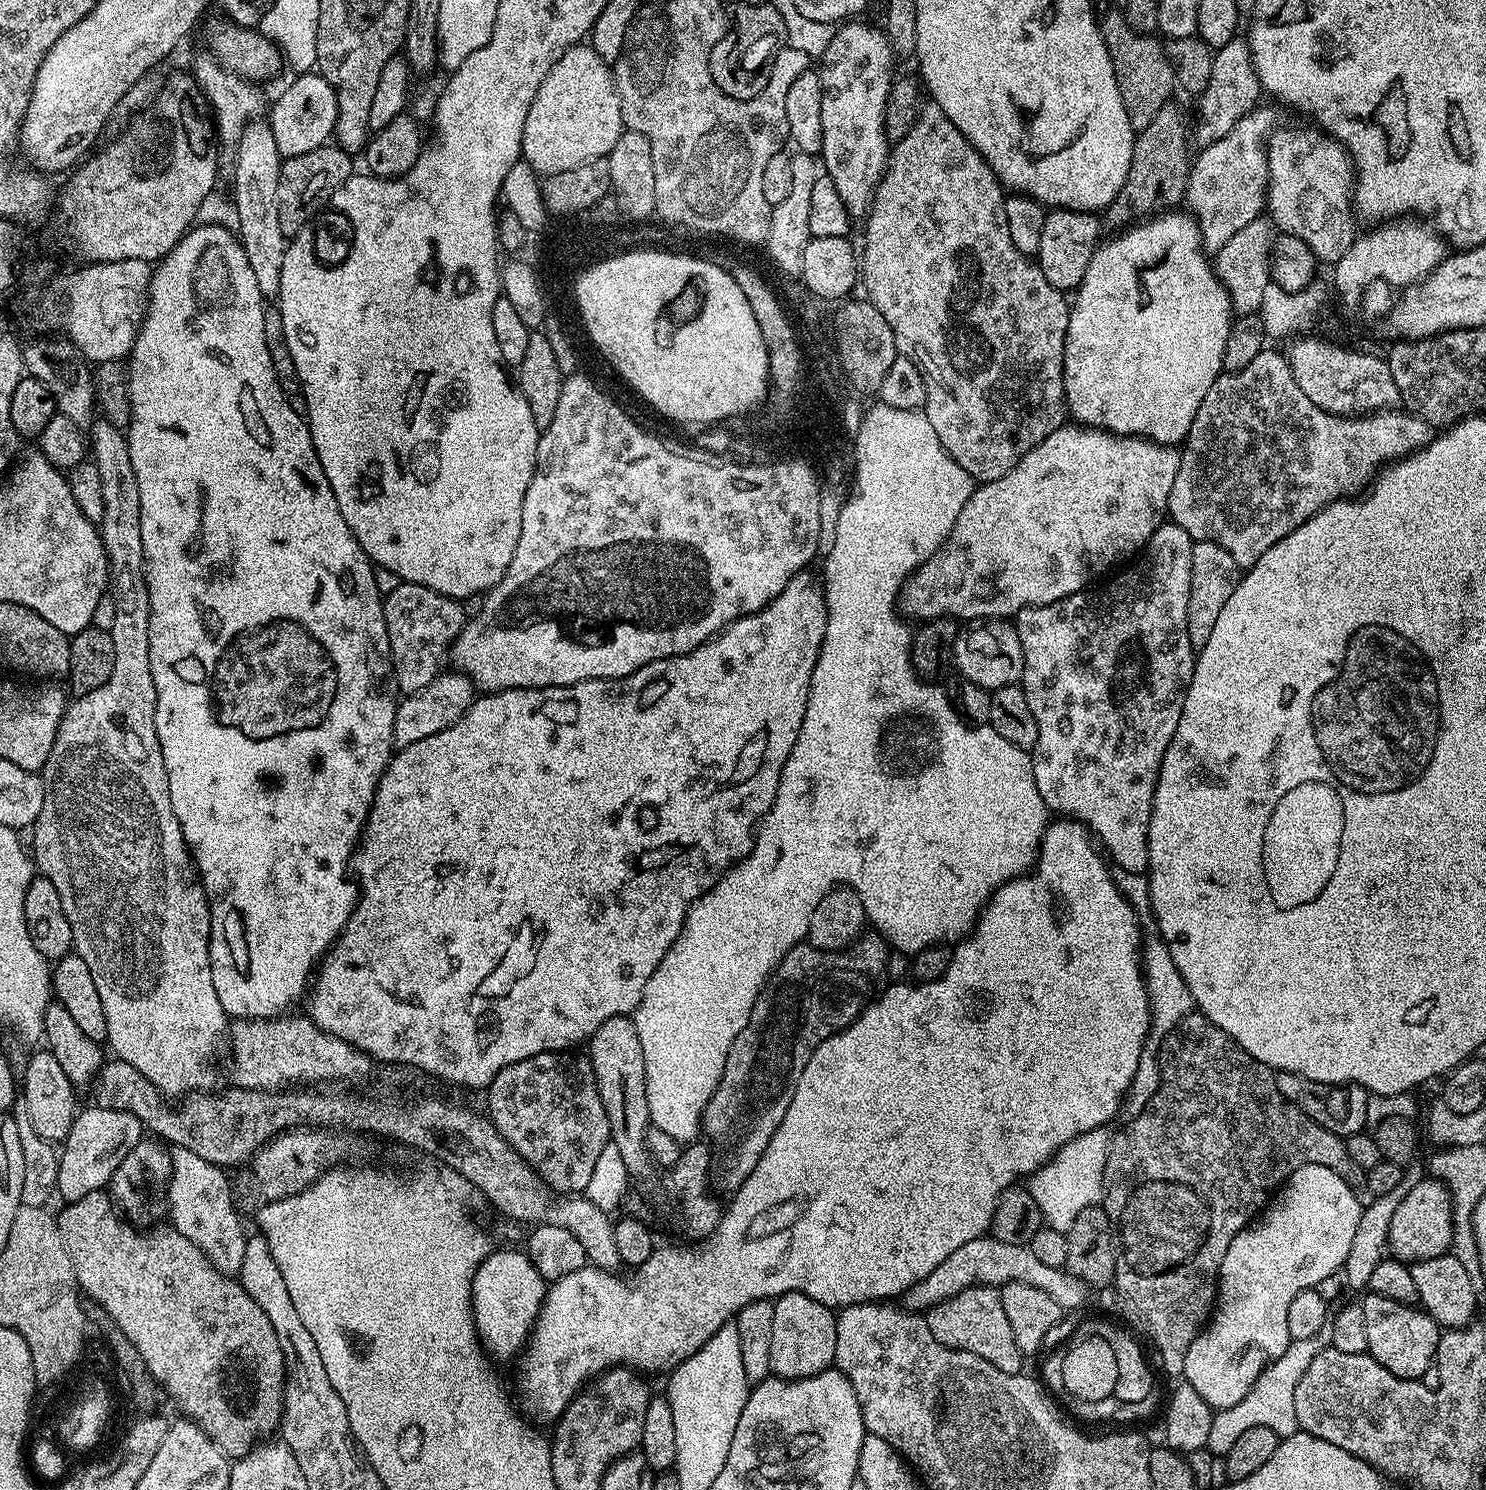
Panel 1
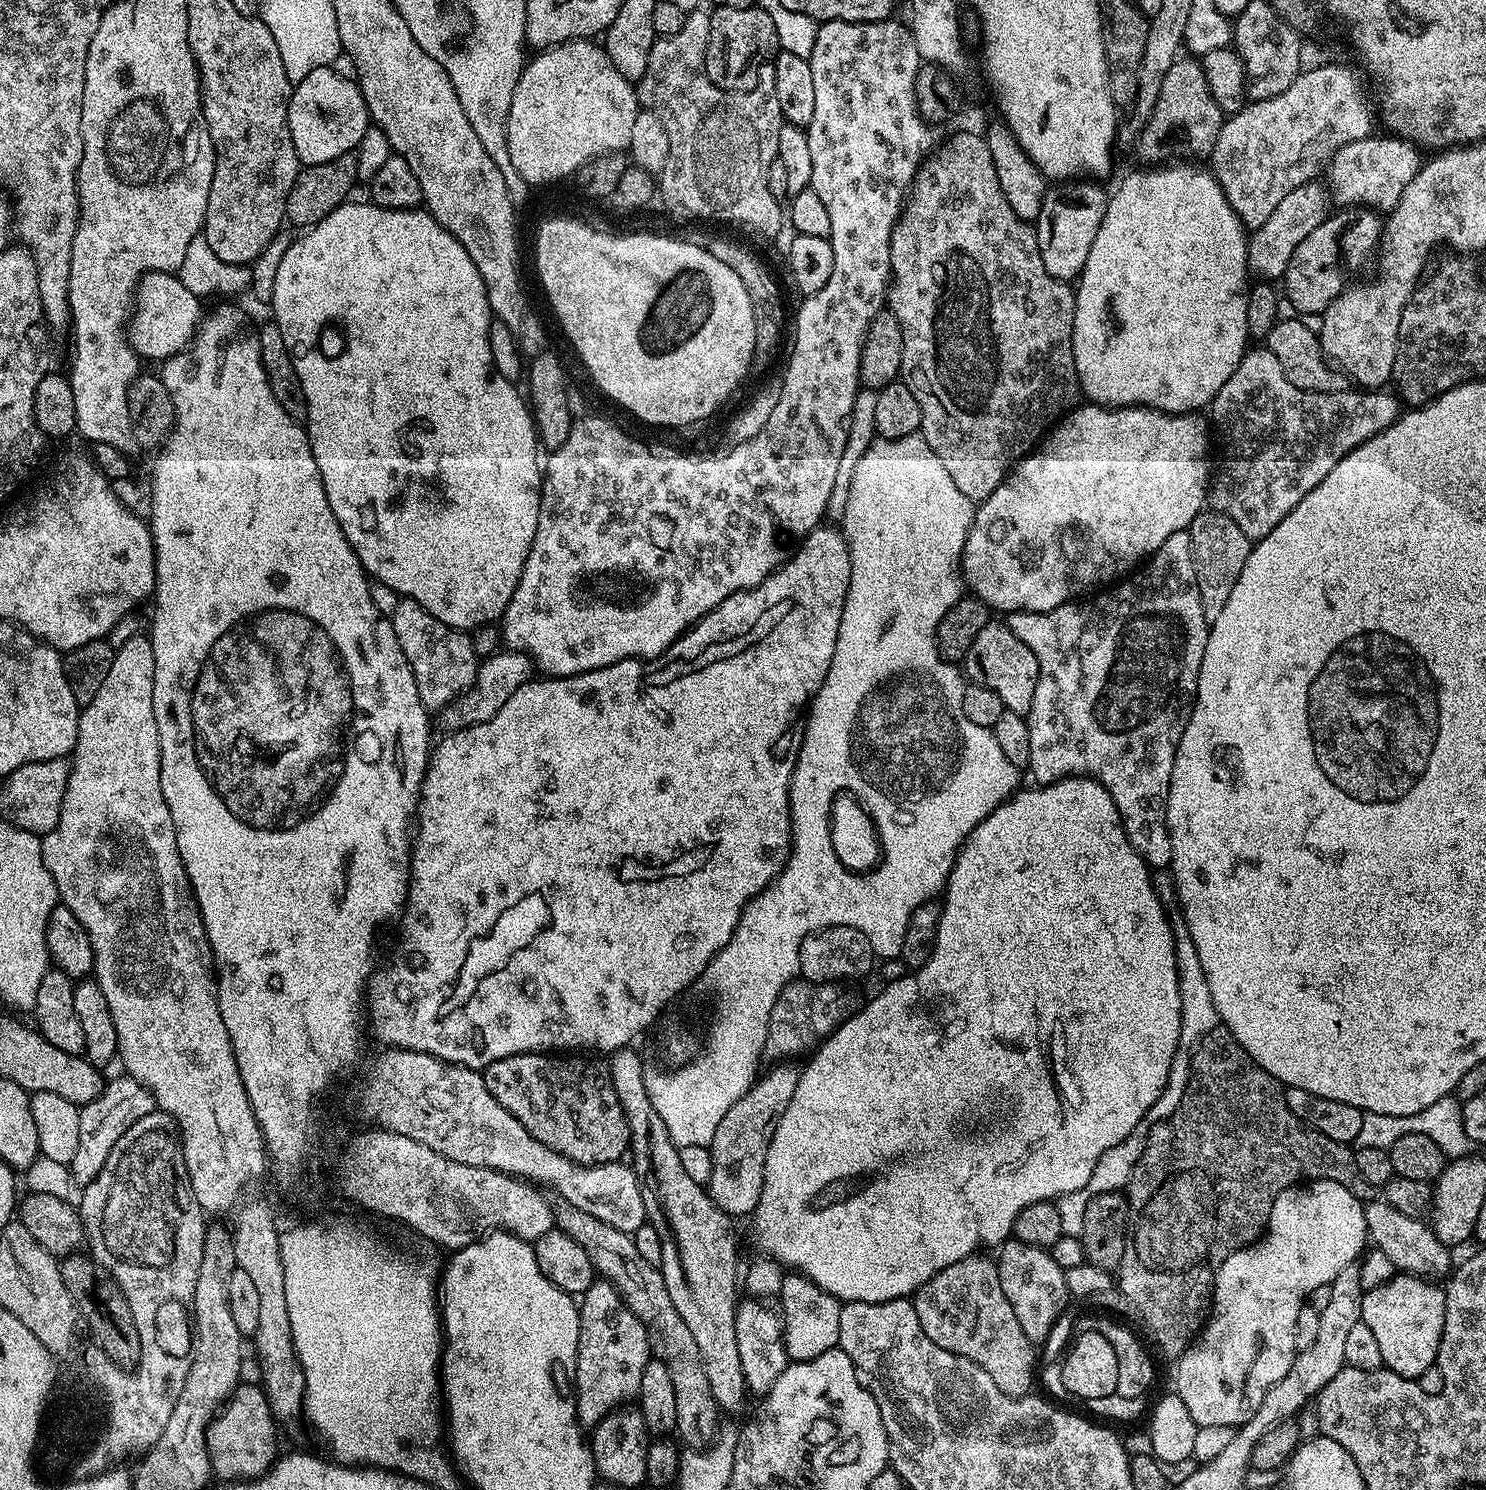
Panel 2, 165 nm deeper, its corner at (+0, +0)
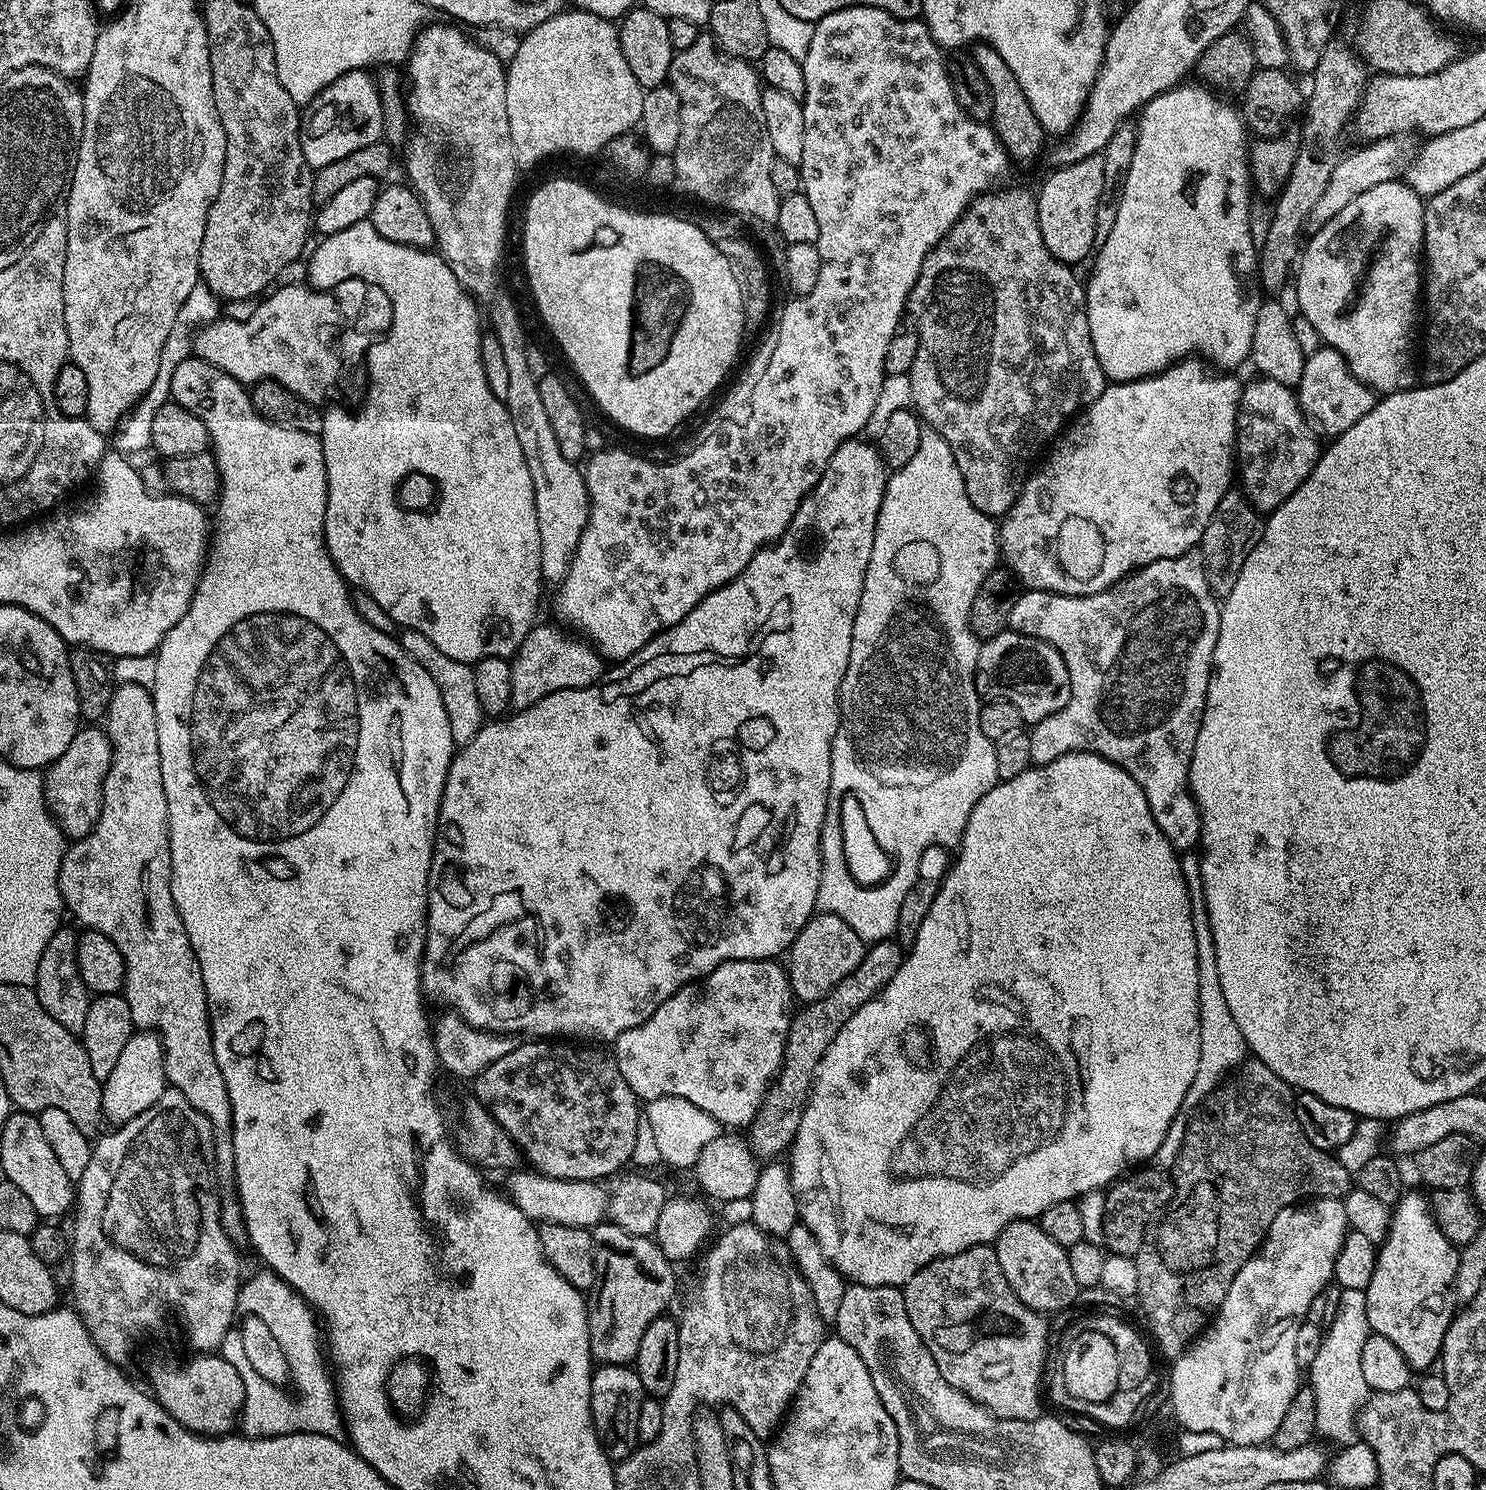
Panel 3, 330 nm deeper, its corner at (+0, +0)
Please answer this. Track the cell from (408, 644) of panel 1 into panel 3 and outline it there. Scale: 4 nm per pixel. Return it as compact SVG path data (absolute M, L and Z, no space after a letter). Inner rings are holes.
M404 630L398 636L400 647L406 654L410 654L434 678L434 686L442 694L442 706L446 706L446 718L450 722L450 734L452 735L453 745L463 746L478 734L478 730L486 722L486 715L482 706L478 702L477 691L474 690L473 665L463 660L449 658L447 654L442 654L434 642L426 634L415 630Z

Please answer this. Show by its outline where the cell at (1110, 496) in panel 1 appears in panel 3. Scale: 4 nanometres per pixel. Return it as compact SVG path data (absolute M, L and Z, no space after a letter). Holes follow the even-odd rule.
M1185 358L1176 361L1157 376L1109 383L1100 397L1067 425L1058 443L1047 453L1048 461L1037 472L1035 469L1024 481L1024 491L1020 493L1012 509L999 521L1000 556L1017 581L1025 589L1033 592L1053 592L1063 596L1089 596L1114 587L1119 580L1131 576L1137 568L1145 568L1147 564L1152 564L1156 560L1174 558L1193 551L1199 545L1206 526L1210 526L1210 522L1216 517L1218 502L1222 502L1222 498L1234 484L1234 469L1238 464L1236 415L1240 405L1242 384L1232 376L1235 375L1225 374L1220 370L1213 371L1203 359Z

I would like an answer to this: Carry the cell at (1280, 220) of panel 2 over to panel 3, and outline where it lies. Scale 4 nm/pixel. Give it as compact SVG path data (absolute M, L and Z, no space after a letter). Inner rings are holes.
M1403 135L1387 136L1385 140L1374 140L1363 145L1357 152L1341 155L1340 160L1334 166L1334 174L1330 174L1330 182L1326 182L1326 190L1314 202L1310 210L1307 223L1313 229L1321 228L1334 214L1342 214L1358 194L1366 194L1370 186L1379 186L1382 182L1390 182L1397 179L1405 171L1414 155L1414 144Z

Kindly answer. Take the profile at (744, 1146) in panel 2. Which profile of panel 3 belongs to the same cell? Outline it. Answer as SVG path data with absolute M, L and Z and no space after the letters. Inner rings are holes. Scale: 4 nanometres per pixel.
M895 939L877 940L865 951L862 962L826 998L813 1004L803 1005L793 1015L792 1025L786 1038L784 1065L776 1075L775 1083L769 1088L758 1114L746 1129L746 1141L757 1161L772 1162L780 1155L787 1153L792 1146L798 1126L802 1122L804 1107L808 1095L812 1092L812 1083L816 1077L818 1066L822 1062L822 1054L834 1042L834 1038L842 1030L842 1026L866 1002L873 1000L883 990L886 982L898 974L898 966L902 966L906 952Z

